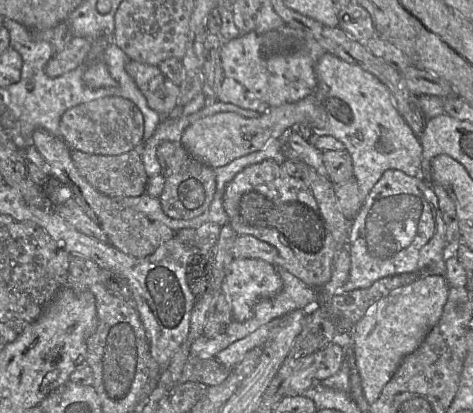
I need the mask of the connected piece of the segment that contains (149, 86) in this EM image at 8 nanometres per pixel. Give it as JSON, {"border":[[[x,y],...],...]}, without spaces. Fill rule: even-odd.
{"border":[[[130,59],[125,68],[145,96],[148,106],[162,118],[168,117],[178,104],[180,86],[163,74],[158,66]]]}

